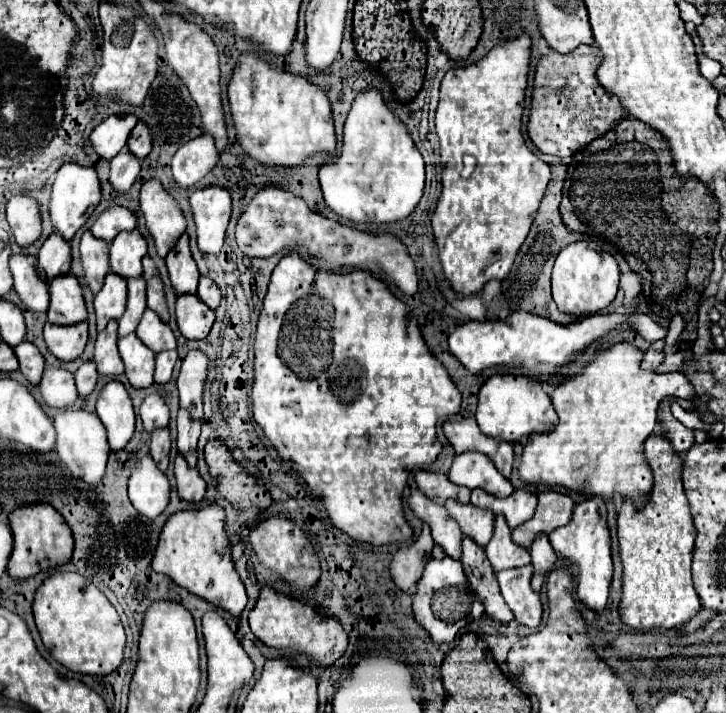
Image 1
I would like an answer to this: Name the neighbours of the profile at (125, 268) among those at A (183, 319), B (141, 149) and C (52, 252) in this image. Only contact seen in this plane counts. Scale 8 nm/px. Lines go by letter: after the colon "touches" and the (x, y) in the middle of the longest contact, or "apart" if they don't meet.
A: apart
B: apart
C: apart

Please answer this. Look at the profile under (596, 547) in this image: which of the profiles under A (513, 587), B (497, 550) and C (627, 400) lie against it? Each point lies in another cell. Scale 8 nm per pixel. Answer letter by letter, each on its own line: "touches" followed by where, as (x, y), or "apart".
A: apart
B: apart
C: touches (595, 495)

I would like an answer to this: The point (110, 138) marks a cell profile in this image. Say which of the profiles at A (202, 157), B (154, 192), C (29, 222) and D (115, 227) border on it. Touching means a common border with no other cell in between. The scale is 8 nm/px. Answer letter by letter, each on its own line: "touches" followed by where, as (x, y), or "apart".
A: apart
B: apart
C: apart
D: apart

